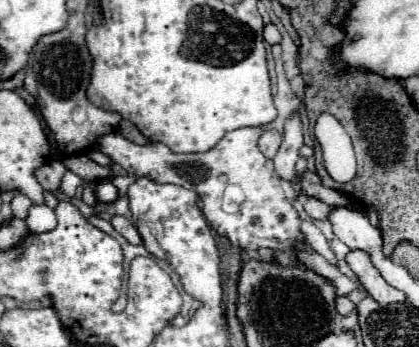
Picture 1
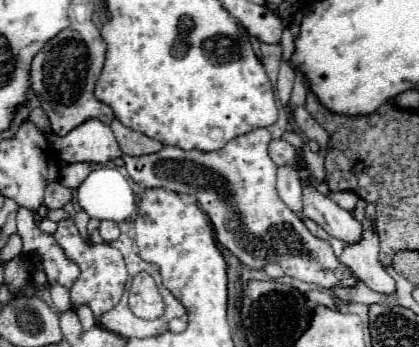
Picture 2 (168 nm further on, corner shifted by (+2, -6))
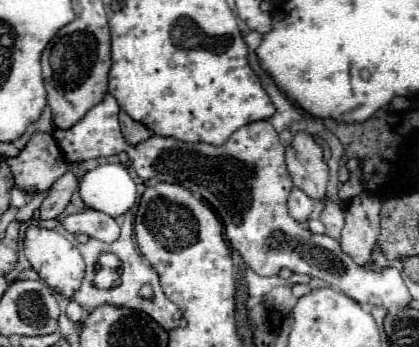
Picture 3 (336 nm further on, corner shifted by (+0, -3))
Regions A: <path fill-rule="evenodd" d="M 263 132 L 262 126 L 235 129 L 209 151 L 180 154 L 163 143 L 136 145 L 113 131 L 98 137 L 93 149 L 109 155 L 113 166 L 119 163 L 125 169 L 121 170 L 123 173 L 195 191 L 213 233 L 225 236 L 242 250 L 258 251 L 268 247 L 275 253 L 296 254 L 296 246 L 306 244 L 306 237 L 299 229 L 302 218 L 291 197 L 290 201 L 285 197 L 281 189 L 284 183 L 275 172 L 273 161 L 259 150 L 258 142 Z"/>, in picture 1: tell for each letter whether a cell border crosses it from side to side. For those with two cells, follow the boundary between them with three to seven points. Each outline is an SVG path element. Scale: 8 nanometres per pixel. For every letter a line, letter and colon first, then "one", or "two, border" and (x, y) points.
A: one

